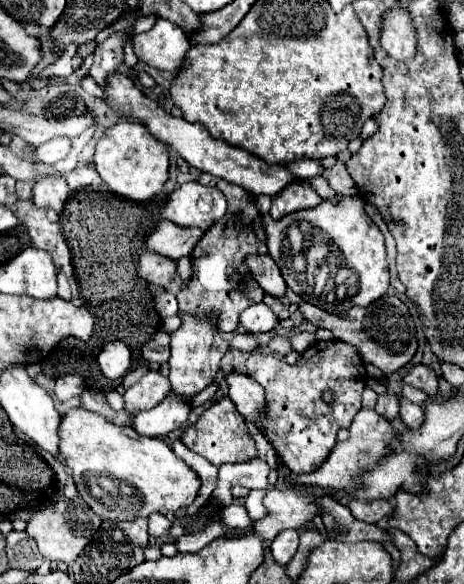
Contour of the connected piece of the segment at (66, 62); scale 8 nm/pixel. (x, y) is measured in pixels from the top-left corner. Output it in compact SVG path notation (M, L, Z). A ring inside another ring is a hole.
M70 44L63 55L56 60L52 65L47 66L40 74L40 78L44 78L50 75L56 75L61 77L68 77L73 73L71 67L71 59L75 56L77 46ZM44 73L44 76L43 76Z

